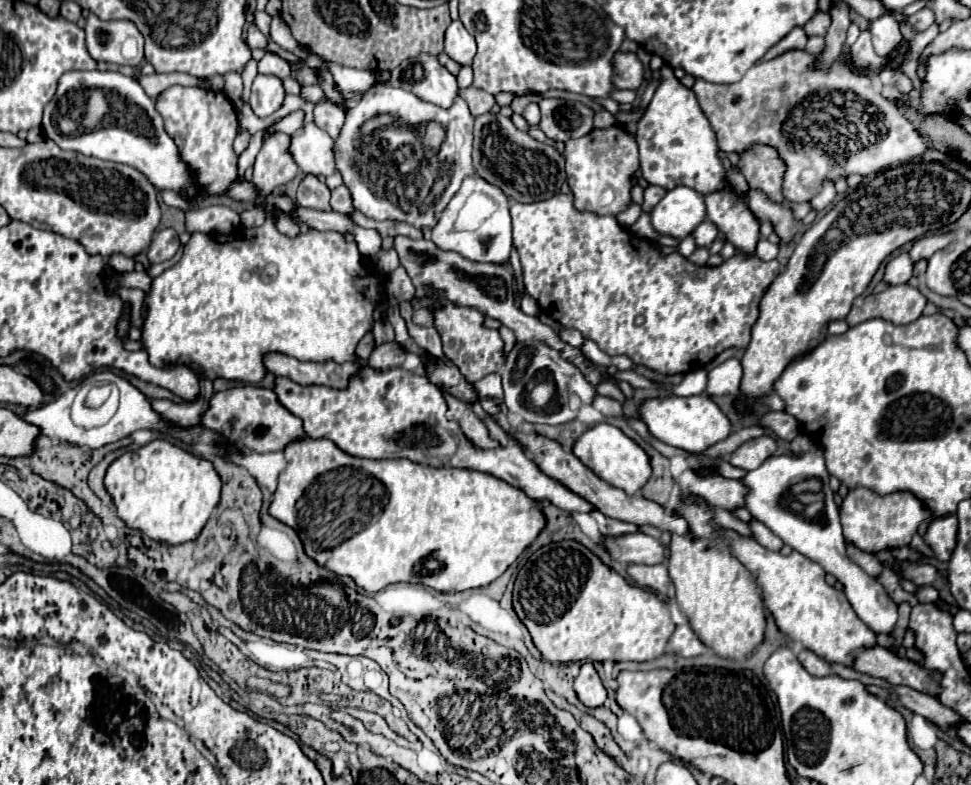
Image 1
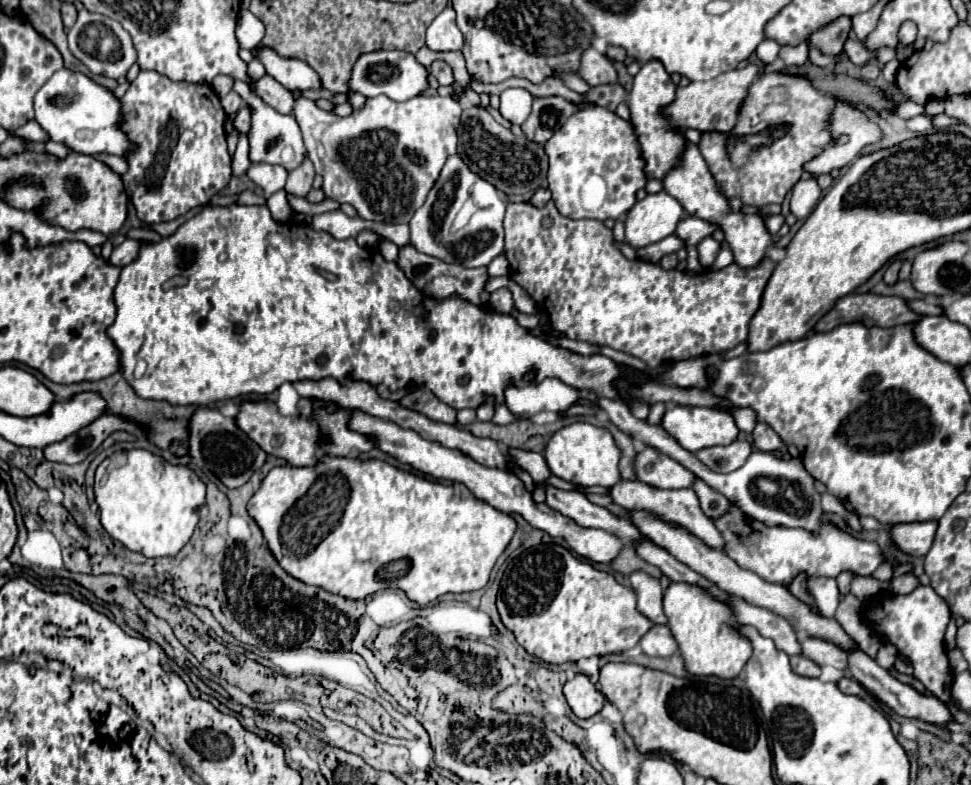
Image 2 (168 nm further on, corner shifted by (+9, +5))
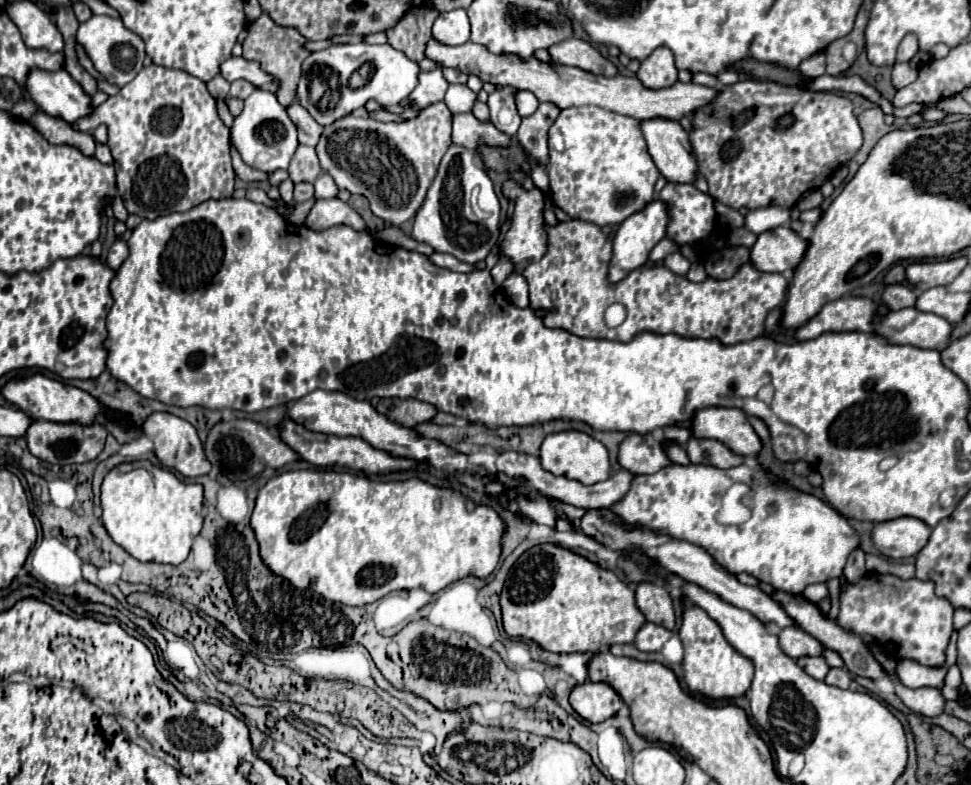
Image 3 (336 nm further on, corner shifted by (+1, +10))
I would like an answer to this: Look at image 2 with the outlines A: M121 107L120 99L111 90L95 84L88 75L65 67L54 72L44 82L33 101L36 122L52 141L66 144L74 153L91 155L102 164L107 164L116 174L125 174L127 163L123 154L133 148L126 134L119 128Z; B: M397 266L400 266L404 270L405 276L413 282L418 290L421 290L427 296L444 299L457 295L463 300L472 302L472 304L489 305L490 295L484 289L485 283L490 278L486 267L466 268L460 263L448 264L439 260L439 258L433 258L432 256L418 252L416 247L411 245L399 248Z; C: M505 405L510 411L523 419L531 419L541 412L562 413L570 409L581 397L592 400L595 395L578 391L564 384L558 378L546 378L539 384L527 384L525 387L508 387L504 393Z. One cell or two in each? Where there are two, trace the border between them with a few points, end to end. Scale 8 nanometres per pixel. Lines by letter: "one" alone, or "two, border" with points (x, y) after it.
A: two, border (91, 155), (104, 152), (122, 157)
B: one
C: one

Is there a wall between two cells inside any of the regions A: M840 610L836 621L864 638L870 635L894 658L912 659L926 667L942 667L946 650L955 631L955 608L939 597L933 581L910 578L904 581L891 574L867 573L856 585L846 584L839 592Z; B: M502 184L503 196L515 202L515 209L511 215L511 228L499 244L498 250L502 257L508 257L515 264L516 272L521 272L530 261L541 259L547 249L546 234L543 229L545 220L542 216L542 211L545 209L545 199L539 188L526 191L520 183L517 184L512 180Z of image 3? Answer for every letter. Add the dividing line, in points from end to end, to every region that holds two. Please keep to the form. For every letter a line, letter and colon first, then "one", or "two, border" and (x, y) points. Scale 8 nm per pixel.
A: one
B: one

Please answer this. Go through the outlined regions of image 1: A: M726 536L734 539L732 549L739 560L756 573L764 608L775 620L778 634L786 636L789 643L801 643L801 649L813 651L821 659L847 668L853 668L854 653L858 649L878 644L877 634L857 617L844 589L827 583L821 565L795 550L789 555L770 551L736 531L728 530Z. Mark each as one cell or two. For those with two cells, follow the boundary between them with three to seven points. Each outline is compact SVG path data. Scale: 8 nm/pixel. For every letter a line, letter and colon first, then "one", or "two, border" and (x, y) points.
A: one

